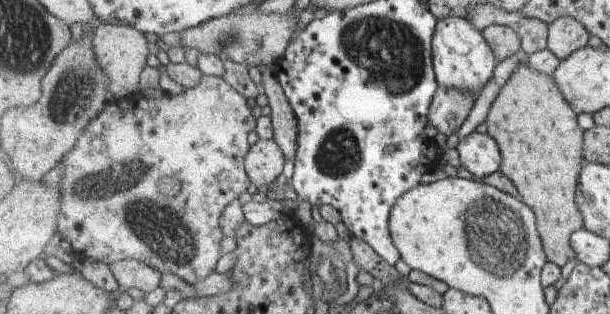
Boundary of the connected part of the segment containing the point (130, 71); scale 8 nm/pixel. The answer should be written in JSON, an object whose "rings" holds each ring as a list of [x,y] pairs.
{"rings":[[[98,22],[94,33],[93,47],[95,55],[99,59],[99,64],[109,75],[108,91],[112,89],[117,96],[117,100],[121,97],[130,96],[136,93],[140,87],[140,75],[148,65],[148,57],[150,57],[150,45],[143,31],[130,24],[114,24],[106,22]]]}

